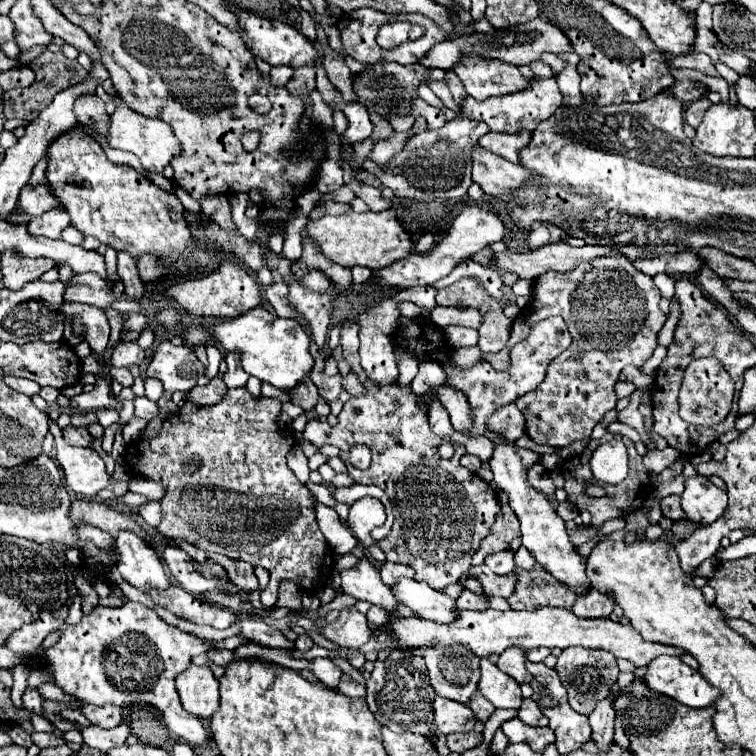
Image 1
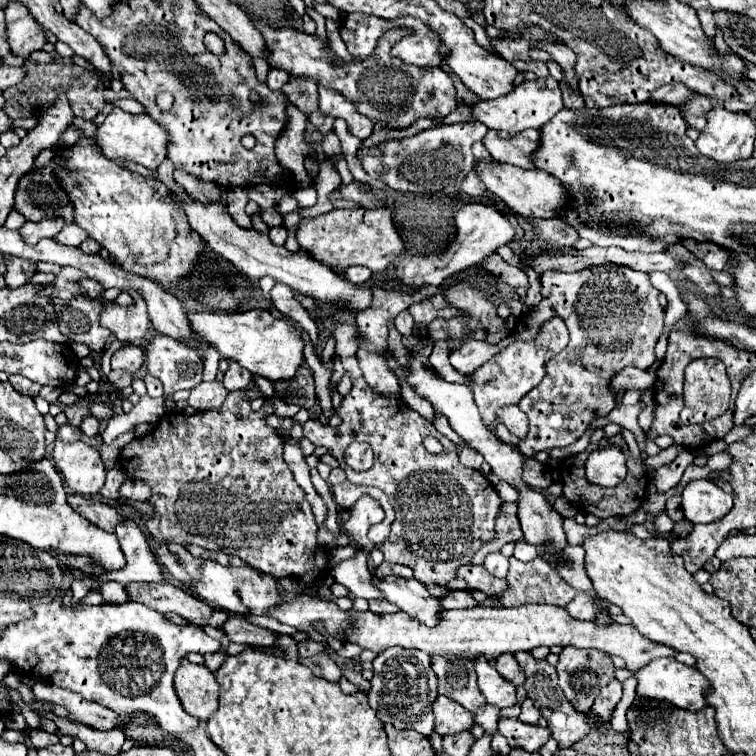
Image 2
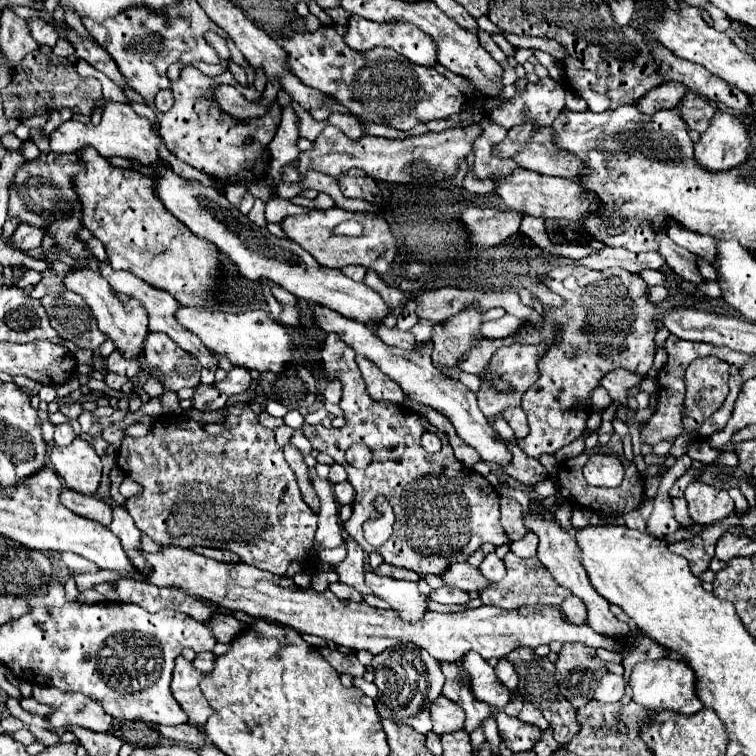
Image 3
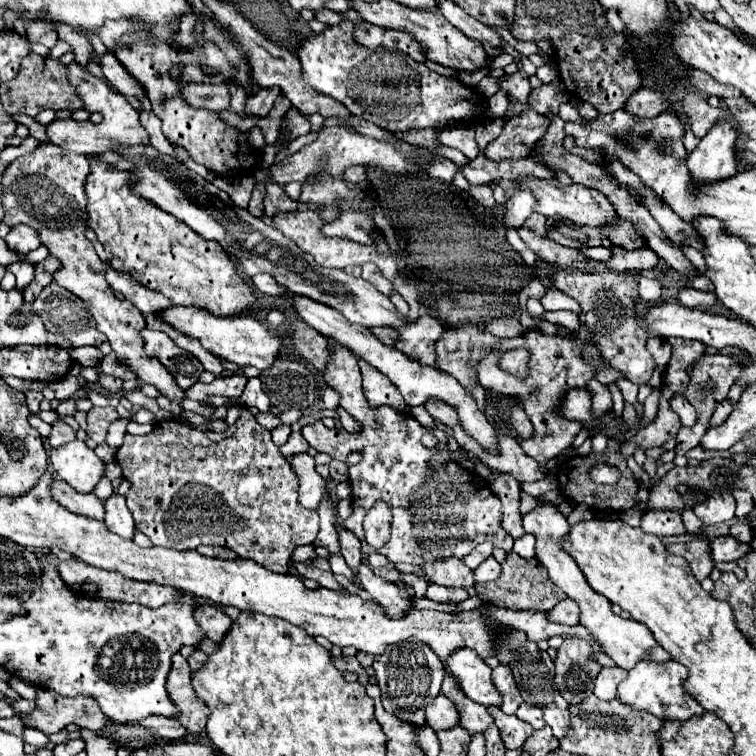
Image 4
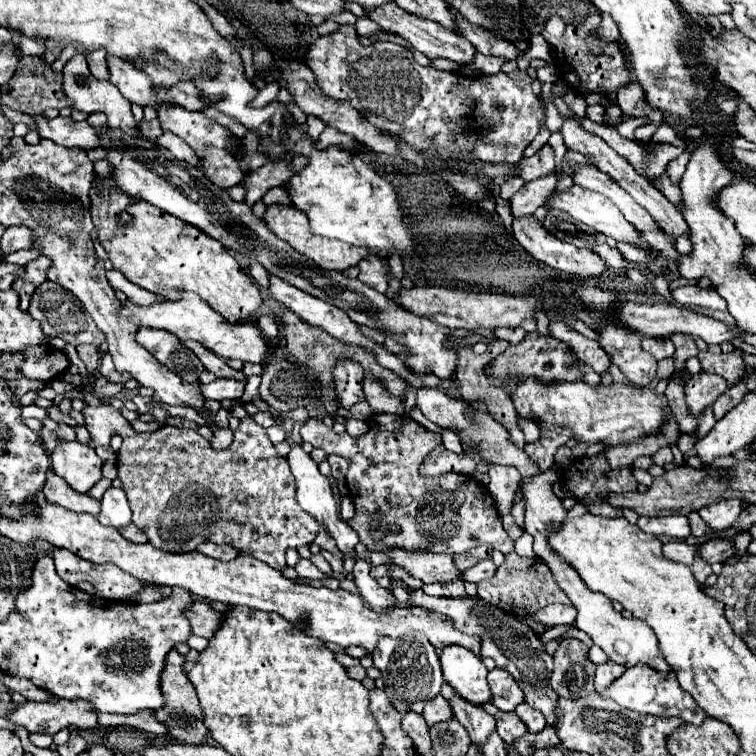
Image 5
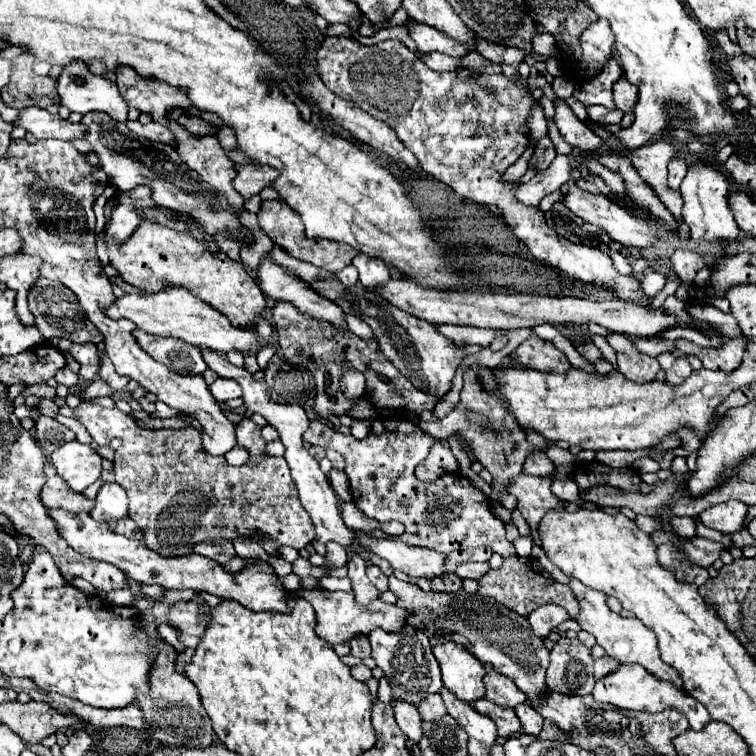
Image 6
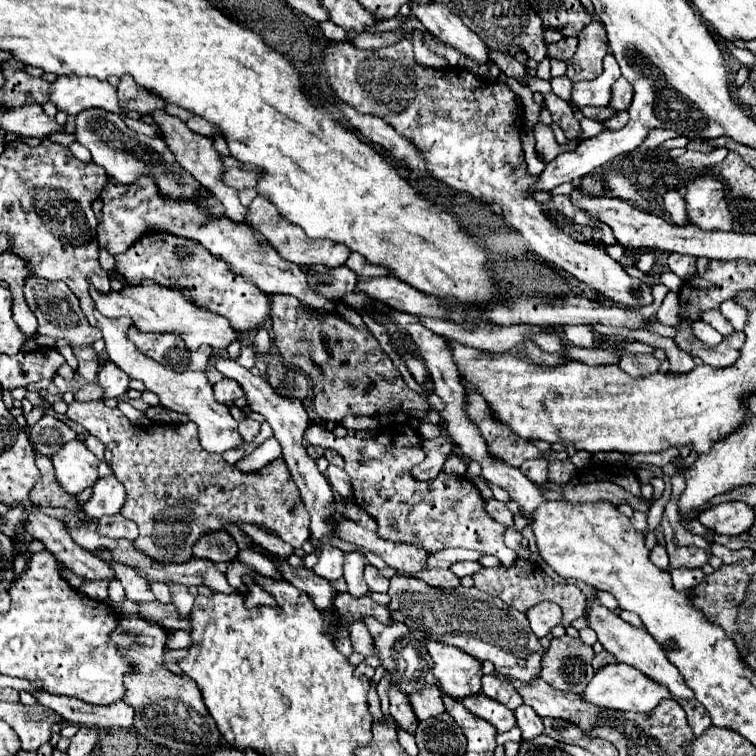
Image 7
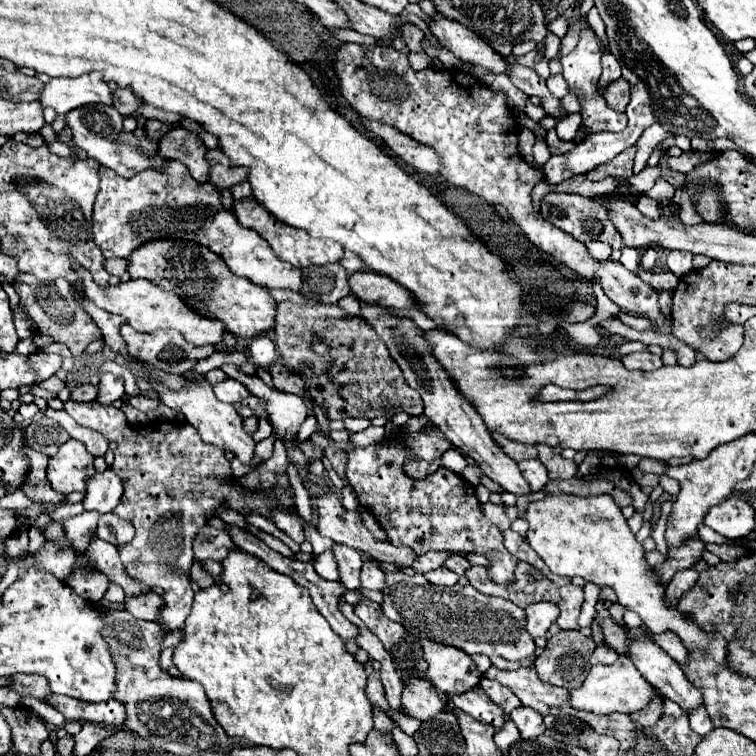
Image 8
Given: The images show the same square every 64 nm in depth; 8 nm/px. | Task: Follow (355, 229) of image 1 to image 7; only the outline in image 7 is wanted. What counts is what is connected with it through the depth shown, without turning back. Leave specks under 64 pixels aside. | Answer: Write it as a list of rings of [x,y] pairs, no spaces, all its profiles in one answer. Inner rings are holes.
[[[254,198],[252,204],[248,206],[248,216],[246,216],[246,222],[258,230],[274,248],[276,252],[284,258],[284,260],[290,260],[298,266],[316,266],[316,264],[322,264],[322,266],[340,266],[346,262],[350,250],[344,248],[344,244],[338,244],[338,242],[332,242],[332,240],[312,240],[306,236],[306,232],[302,228],[296,228],[296,224],[288,224],[288,220],[284,220],[276,208],[272,208],[272,204],[268,204],[268,200],[264,198]]]

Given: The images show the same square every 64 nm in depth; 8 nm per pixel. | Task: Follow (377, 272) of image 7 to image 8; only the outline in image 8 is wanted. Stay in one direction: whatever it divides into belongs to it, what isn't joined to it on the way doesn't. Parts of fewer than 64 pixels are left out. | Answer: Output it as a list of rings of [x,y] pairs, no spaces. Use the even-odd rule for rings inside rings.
[[[344,252],[344,256],[342,256],[342,260],[340,260],[340,264],[348,270],[348,272],[360,272],[360,270],[368,270],[368,268],[364,268],[364,262],[354,254],[354,252]]]

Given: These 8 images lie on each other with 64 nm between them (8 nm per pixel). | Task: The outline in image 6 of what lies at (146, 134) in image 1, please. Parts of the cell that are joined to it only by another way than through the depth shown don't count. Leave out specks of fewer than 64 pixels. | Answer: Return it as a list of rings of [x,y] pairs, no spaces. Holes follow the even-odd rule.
[[[68,64],[58,78],[56,90],[60,106],[66,106],[70,112],[100,110],[120,122],[128,118],[128,106],[116,84],[102,76],[92,76],[84,64]],[[38,106],[20,110],[20,116],[12,122],[12,126],[24,128],[26,132],[34,134],[36,138],[58,138],[58,140],[84,138],[84,126],[82,124],[70,124],[68,120],[52,116]]]

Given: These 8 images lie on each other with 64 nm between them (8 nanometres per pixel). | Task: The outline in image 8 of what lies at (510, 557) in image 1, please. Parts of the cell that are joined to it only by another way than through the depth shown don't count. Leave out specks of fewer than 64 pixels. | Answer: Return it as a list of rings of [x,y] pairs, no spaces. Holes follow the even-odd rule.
[[[448,556],[446,562],[444,562],[444,566],[446,566],[448,570],[456,572],[458,576],[462,576],[462,574],[466,572],[466,568],[470,568],[470,564],[468,564],[468,560],[466,560],[464,556]]]

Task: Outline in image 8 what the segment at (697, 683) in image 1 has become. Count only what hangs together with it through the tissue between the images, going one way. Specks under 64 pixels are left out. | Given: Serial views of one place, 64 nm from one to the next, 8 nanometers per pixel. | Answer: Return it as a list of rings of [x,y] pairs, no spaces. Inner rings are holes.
[[[620,656],[612,666],[592,666],[588,678],[580,688],[570,690],[568,704],[574,710],[592,712],[598,716],[606,716],[610,712],[636,712],[648,704],[656,690],[644,680],[644,676],[638,672],[638,668],[632,664],[628,656]],[[698,708],[696,712],[688,714],[688,718],[690,718],[690,728],[700,736],[706,736],[708,732],[714,730],[714,724],[708,720],[708,714],[704,712],[704,708]]]

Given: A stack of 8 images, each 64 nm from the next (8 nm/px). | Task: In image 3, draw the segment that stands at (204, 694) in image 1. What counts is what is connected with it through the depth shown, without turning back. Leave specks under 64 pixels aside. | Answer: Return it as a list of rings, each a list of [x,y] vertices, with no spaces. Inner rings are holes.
[[[182,656],[176,658],[174,676],[172,676],[172,694],[176,702],[182,706],[182,710],[188,714],[188,724],[196,728],[200,728],[212,714],[210,704],[206,702],[206,698],[198,688],[200,676],[202,672],[192,668],[188,660],[184,660]]]

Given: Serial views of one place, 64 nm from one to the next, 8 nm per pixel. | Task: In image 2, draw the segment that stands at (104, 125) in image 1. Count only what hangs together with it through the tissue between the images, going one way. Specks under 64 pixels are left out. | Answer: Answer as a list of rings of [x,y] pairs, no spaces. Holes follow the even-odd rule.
[[[38,50],[38,52],[32,52],[26,62],[22,64],[26,76],[20,84],[16,86],[10,86],[4,90],[4,112],[16,120],[16,118],[24,118],[24,116],[42,116],[48,108],[52,108],[52,104],[58,100],[58,98],[68,98],[70,106],[72,106],[72,112],[80,118],[86,118],[86,120],[94,120],[96,114],[104,108],[104,100],[102,100],[102,94],[98,90],[98,84],[100,80],[96,80],[96,76],[92,72],[86,72],[82,66],[76,66],[72,62],[72,58],[62,58],[58,56],[56,52],[44,52],[44,50]]]

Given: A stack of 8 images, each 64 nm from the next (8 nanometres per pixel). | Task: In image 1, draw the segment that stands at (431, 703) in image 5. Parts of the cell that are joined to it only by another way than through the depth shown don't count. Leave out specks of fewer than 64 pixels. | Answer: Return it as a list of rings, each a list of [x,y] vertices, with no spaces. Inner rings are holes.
[[[436,696],[434,698],[434,724],[442,734],[452,732],[470,732],[476,724],[476,716],[464,704],[456,704],[454,700]]]

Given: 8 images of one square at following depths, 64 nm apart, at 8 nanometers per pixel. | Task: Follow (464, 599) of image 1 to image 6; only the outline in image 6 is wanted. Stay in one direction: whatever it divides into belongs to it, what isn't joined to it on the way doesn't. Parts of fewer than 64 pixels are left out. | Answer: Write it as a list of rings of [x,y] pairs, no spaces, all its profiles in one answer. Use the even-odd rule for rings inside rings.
[[[398,570],[393,571],[393,575],[400,580],[414,582],[422,590],[432,590],[432,592],[458,592],[462,588],[462,580],[456,574],[442,574],[436,578],[413,578]]]

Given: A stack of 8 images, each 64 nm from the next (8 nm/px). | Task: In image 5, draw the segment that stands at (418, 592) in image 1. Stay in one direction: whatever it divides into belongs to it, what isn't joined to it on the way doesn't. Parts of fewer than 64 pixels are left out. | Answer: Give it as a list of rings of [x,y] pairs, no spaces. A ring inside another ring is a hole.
[[[362,558],[356,560],[354,570],[354,584],[358,586],[358,592],[362,596],[362,602],[372,608],[372,610],[386,610],[390,606],[396,606],[396,598],[392,596],[392,592],[388,588],[380,588],[378,582],[370,576],[370,564]]]

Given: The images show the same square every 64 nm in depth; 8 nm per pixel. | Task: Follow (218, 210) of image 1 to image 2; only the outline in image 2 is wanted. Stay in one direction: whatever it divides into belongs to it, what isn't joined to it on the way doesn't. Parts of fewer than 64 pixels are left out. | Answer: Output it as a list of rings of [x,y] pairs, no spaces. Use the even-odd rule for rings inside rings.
[[[178,169],[174,170],[173,176],[192,198],[197,198],[203,204],[210,201],[226,204],[226,188],[220,188],[211,182],[204,182]]]

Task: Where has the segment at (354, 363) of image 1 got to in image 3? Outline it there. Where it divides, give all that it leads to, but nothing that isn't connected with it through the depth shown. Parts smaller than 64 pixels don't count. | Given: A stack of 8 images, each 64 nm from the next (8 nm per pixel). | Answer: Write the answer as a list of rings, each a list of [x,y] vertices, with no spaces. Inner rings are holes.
[[[326,336],[320,354],[328,380],[338,380],[344,388],[340,408],[346,414],[346,426],[324,428],[322,424],[304,424],[302,432],[312,442],[314,450],[326,452],[338,464],[346,466],[348,482],[356,490],[352,510],[358,510],[356,504],[360,504],[360,500],[374,500],[378,494],[386,496],[394,508],[394,534],[384,546],[378,548],[386,562],[418,574],[440,574],[448,568],[448,564],[454,564],[452,560],[466,562],[466,558],[484,542],[496,540],[496,546],[512,542],[500,526],[498,492],[486,478],[476,474],[472,468],[462,466],[454,458],[446,434],[438,432],[430,422],[406,406],[396,408],[394,404],[376,404],[370,400],[364,380],[360,380],[360,368],[354,364],[354,352],[338,336]],[[422,432],[438,434],[442,440],[442,450],[428,454],[420,446]],[[352,442],[366,444],[374,454],[372,462],[364,470],[346,464],[344,454]]]

